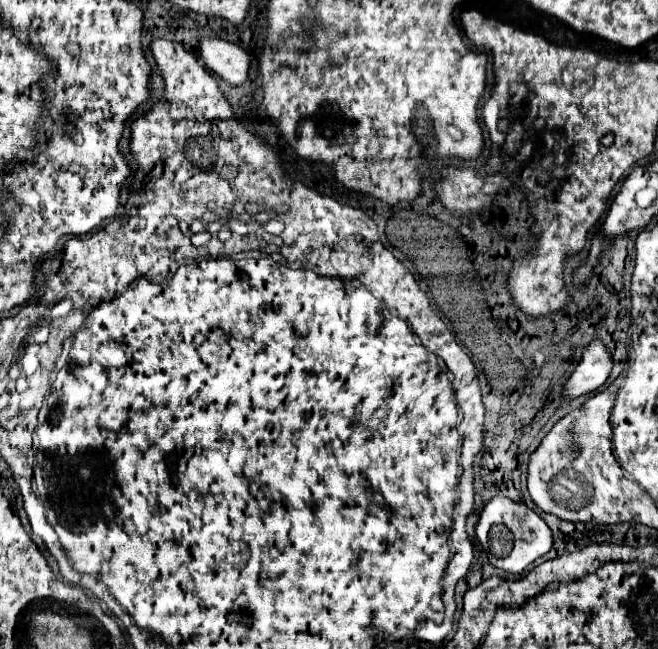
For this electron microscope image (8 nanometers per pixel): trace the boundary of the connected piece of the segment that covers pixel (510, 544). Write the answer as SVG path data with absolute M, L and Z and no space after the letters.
M495 496L483 506L477 524L477 540L495 556L497 568L513 574L521 574L531 562L535 562L553 548L553 534L545 520L529 506L517 504L505 496Z

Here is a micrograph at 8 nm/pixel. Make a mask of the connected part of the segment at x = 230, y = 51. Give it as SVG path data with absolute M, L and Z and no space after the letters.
M201 38L197 50L205 66L231 86L239 86L247 80L249 60L247 52L241 46L219 38Z

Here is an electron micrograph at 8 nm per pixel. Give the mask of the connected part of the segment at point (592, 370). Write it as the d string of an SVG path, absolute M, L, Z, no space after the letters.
M599 338L593 340L589 344L589 348L583 352L583 358L577 364L573 376L567 380L563 398L571 400L581 394L597 390L607 380L611 368L613 368L611 352L603 346L603 342Z

